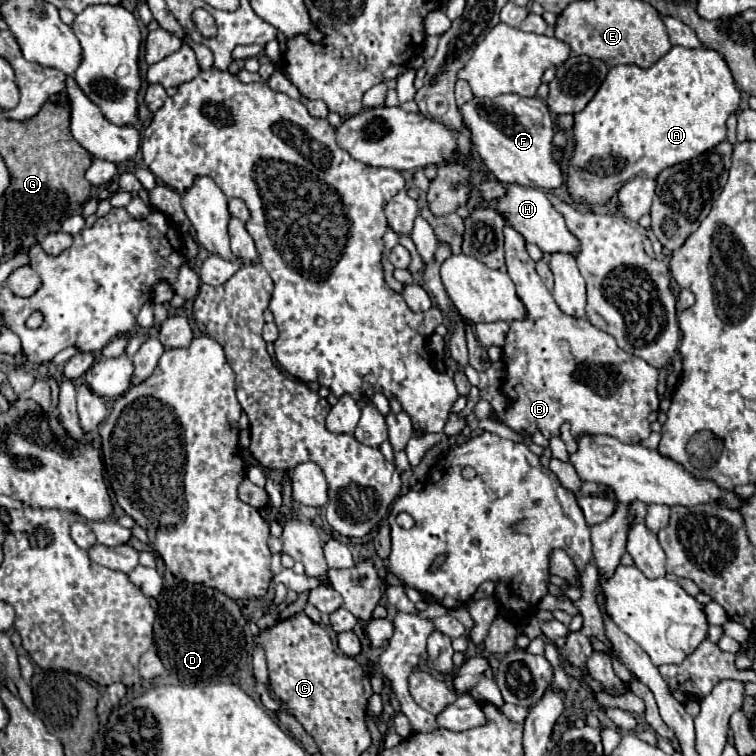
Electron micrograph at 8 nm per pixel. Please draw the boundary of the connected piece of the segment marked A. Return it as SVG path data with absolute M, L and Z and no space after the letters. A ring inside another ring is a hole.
M673 46L647 70L635 64L613 66L585 110L573 114L575 148L567 164L568 177L565 182L573 202L605 206L633 176L656 179L661 170L703 154L725 140L725 122L729 114L737 110L737 106L739 90L735 80L719 52L709 48L689 50L683 46Z

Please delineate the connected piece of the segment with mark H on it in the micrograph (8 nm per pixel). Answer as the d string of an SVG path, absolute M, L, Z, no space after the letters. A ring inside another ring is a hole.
M507 184L507 194L503 198L499 198L497 212L517 232L521 232L529 244L537 244L545 254L563 252L563 254L573 254L575 256L579 252L579 238L573 232L569 232L569 228L565 226L563 216L559 212L555 212L555 206L551 204L547 192L543 192L539 188Z

